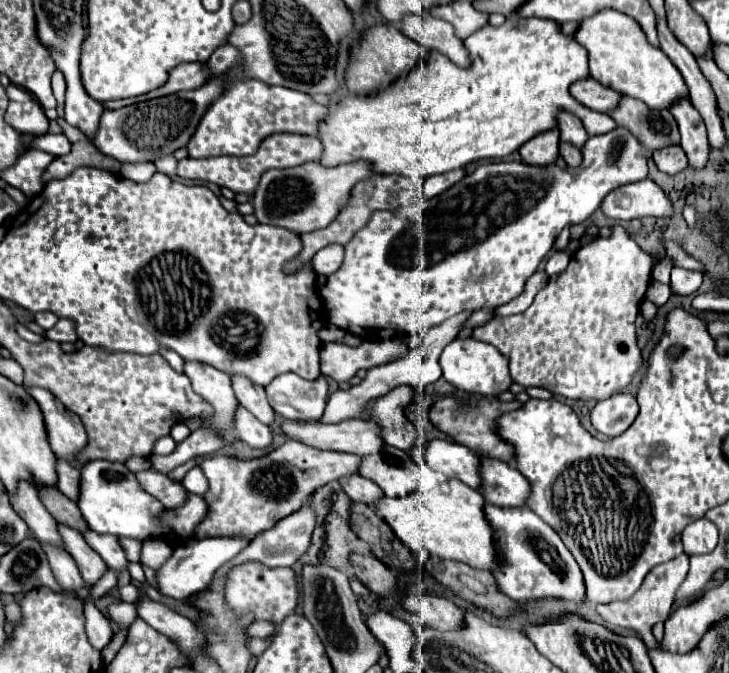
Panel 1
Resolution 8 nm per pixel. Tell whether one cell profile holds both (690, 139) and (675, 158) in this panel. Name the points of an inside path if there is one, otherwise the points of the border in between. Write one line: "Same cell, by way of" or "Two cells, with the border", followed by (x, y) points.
Two cells, with the border (680, 144), (681, 149), (683, 149), (685, 155), (687, 155), (688, 165)

